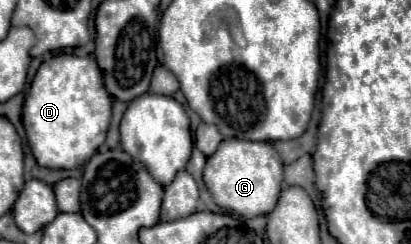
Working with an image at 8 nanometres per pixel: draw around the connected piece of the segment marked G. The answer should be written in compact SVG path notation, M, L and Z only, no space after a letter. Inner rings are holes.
M223 139L219 149L207 157L203 181L219 207L235 211L243 217L267 215L275 207L281 191L283 163L273 145L267 141Z

